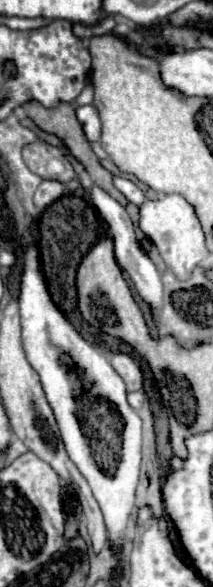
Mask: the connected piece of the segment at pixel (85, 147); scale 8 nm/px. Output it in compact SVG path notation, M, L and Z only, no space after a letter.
M32 101L32 103L24 105L24 111L42 131L54 133L68 147L68 151L86 167L86 171L96 187L104 189L114 199L122 199L122 195L112 185L112 175L100 165L98 157L90 149L90 143L76 119L72 105L62 103L56 109L46 109L40 103Z

